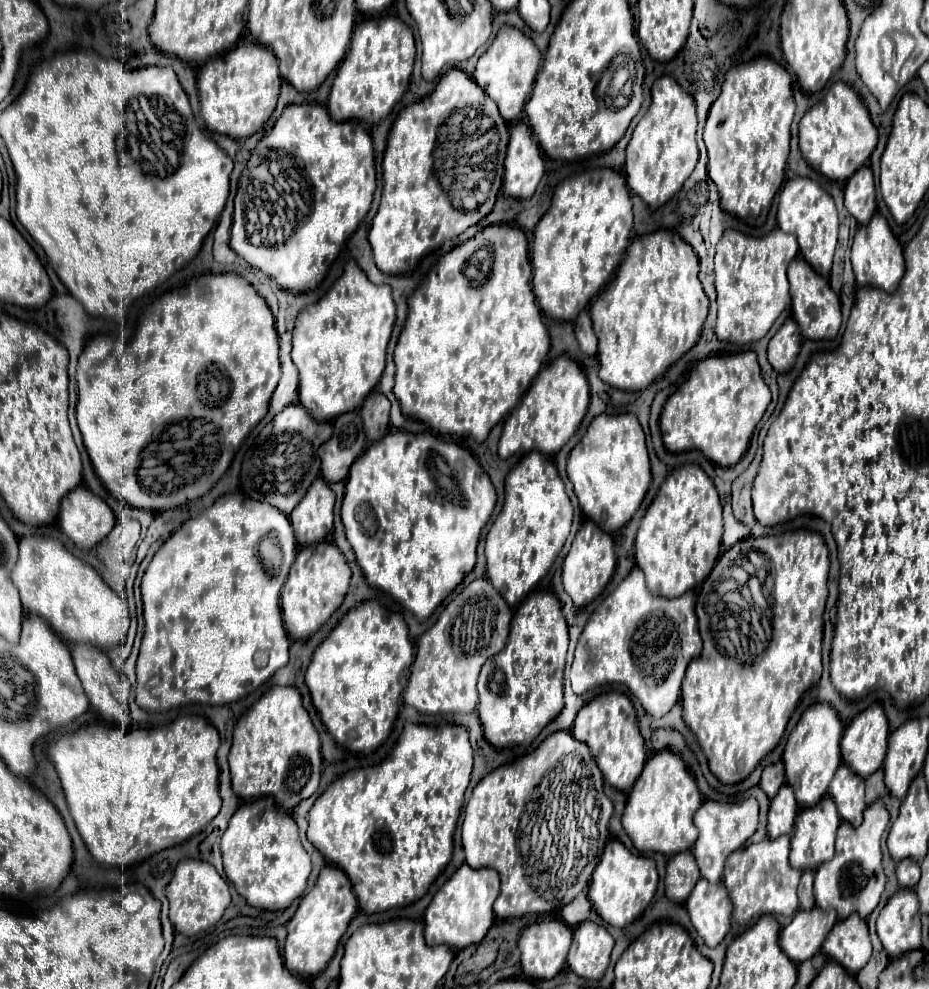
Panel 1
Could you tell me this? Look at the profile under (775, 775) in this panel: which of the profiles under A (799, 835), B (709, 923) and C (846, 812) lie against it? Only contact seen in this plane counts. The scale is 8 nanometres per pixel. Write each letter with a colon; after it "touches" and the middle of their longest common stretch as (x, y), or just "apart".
A: apart
B: apart
C: apart

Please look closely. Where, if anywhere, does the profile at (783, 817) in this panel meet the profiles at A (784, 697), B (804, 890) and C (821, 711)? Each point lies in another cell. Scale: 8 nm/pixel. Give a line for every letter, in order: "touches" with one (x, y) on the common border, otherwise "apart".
A: apart
B: apart
C: touches (793, 793)

